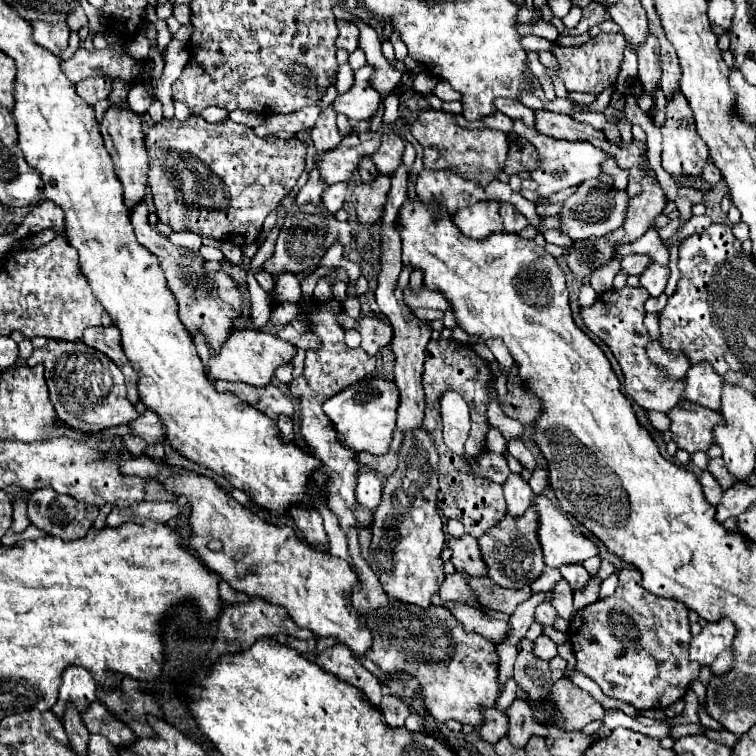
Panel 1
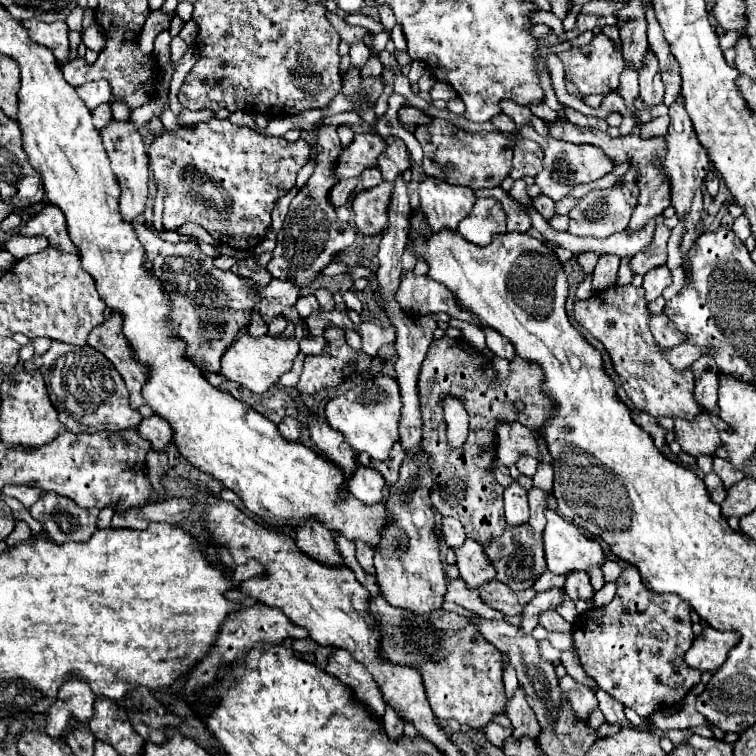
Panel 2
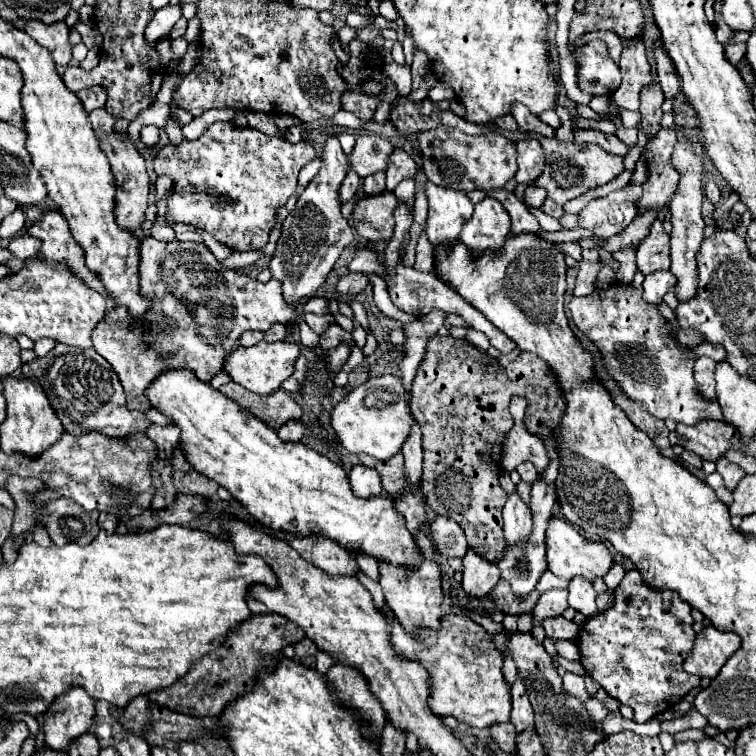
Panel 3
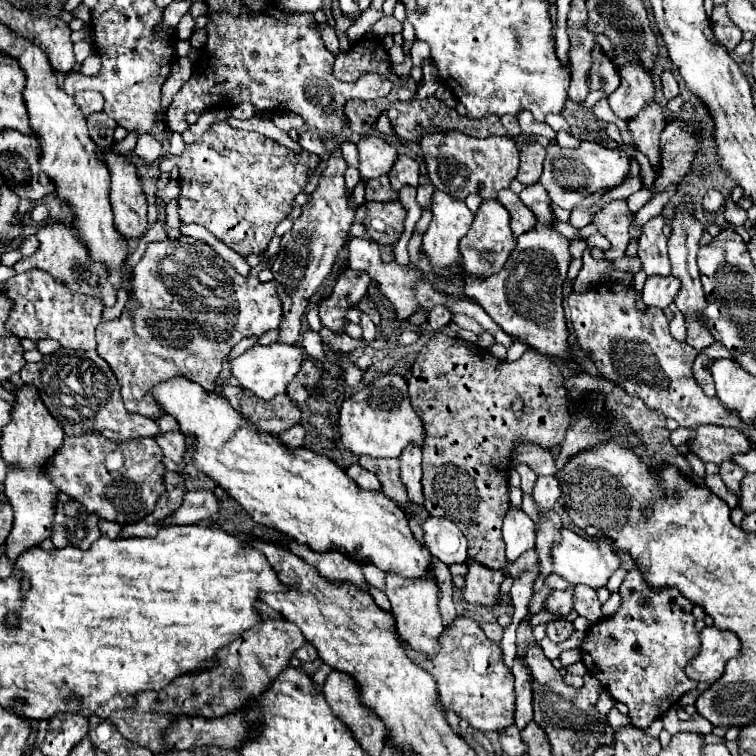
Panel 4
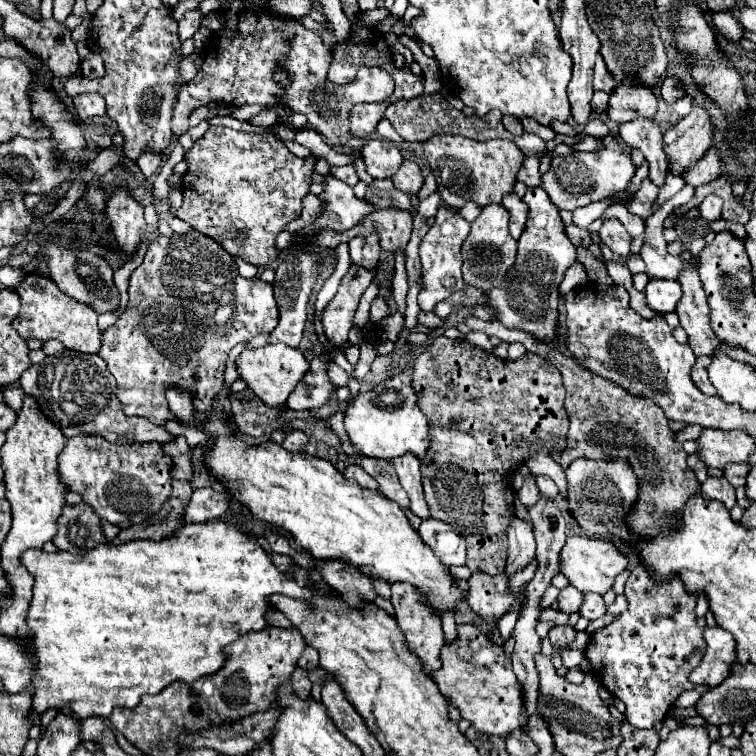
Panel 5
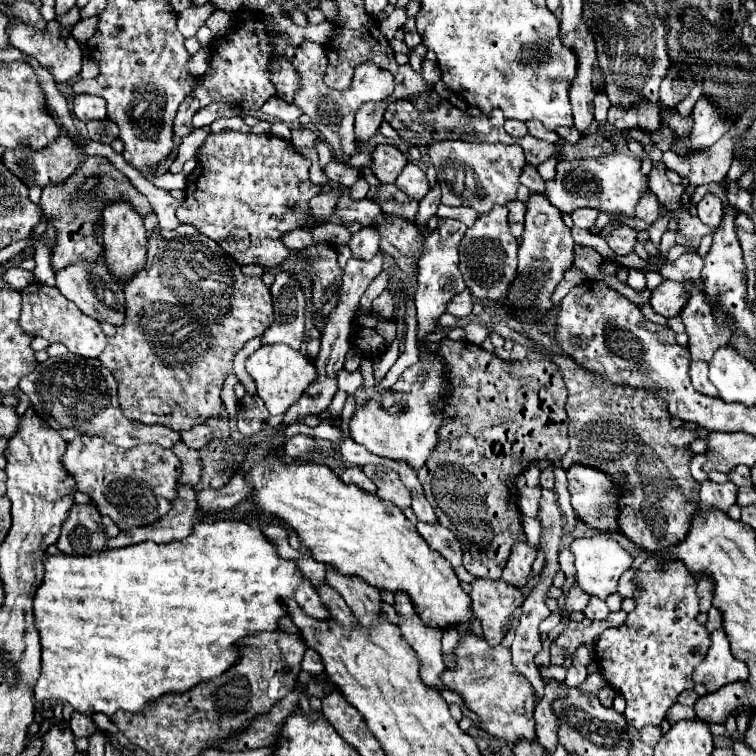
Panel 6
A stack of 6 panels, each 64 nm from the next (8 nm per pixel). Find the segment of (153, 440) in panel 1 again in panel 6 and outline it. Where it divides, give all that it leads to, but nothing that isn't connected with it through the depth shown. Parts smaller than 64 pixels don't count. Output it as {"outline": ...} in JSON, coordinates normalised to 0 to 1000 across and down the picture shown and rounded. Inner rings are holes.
{"outline":[[[243,585],[241,587],[233,587],[233,593],[228,593],[228,598],[238,606],[241,611],[241,630],[238,630],[238,640],[243,643],[259,643],[262,635],[265,635],[265,627],[267,627],[267,606],[262,601],[262,595],[251,595]]]}

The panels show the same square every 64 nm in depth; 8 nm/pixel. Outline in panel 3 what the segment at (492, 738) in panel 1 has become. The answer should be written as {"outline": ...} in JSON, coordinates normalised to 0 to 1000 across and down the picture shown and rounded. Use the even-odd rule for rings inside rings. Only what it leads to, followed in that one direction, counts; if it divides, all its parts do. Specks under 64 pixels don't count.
{"outline":[[[675,955],[651,960],[648,968],[651,968],[651,976],[656,979],[656,984],[661,984],[661,989],[667,995],[672,995],[672,997],[683,995],[683,966],[680,966],[680,960]]]}

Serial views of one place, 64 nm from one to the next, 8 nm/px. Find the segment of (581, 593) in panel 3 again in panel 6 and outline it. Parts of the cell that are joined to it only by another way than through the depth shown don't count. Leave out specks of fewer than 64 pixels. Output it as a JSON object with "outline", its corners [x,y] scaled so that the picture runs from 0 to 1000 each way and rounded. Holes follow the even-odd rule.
{"outline":[[[783,788],[783,794],[780,794],[778,804],[772,807],[772,812],[775,812],[775,817],[780,817],[780,820],[802,820],[804,812],[807,812],[807,807],[804,807],[804,802],[802,802],[799,794],[788,794],[788,791]]]}

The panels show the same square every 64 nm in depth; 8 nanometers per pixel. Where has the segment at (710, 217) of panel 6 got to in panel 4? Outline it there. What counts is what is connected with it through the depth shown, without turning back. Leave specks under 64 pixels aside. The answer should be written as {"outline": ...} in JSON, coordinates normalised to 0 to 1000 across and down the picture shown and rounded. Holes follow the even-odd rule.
{"outline":[[[937,251],[937,257],[929,265],[929,272],[934,280],[947,283],[958,272],[958,259],[952,257],[952,251]]]}

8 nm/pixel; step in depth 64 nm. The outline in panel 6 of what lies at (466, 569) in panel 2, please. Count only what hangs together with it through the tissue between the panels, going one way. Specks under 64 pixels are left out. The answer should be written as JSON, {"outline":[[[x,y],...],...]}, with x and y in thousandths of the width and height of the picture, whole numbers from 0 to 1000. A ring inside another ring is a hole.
{"outline":[[[630,767],[624,772],[624,807],[638,825],[640,847],[659,854],[675,831],[675,815],[690,802],[693,786],[664,767]]]}

